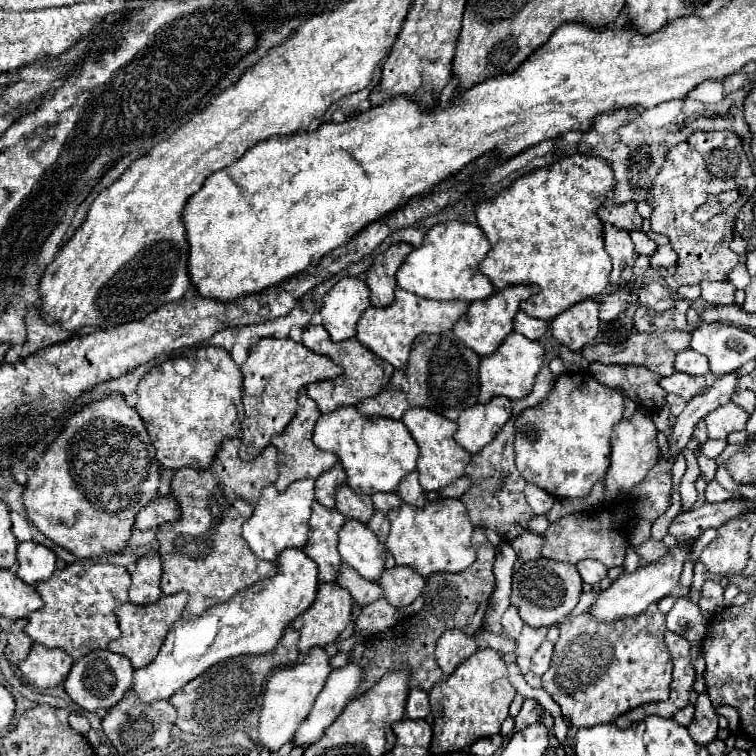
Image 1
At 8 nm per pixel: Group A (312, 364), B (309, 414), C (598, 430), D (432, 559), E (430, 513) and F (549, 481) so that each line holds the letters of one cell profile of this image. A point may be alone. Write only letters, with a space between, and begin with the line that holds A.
A
B
C F
D E

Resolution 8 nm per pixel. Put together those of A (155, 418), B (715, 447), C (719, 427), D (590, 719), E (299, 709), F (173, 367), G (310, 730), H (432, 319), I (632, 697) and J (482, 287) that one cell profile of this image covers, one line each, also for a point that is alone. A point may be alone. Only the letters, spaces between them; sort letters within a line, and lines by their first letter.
A F
B
C
D I
E
G
H
J

